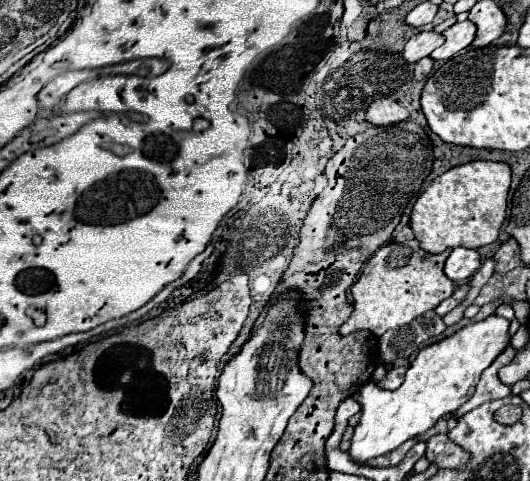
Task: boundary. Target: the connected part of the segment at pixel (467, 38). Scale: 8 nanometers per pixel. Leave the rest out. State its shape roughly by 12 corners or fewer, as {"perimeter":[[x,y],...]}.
{"perimeter":[[471,20],[443,32],[445,44],[431,52],[433,60],[449,60],[475,38]]}

